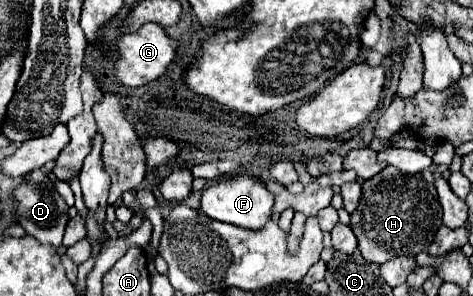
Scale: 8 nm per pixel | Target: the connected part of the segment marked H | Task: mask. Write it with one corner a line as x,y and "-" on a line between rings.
385,167
379,175
361,183
361,199
351,213
351,229
357,237
363,259
385,263
399,255
417,255
427,251
435,231
441,227
443,211
439,207
435,185
427,183
421,173
407,175
395,167

